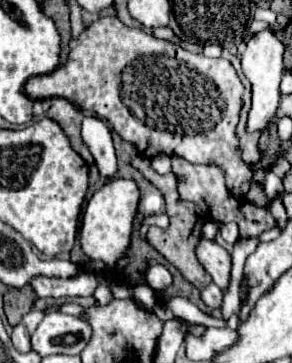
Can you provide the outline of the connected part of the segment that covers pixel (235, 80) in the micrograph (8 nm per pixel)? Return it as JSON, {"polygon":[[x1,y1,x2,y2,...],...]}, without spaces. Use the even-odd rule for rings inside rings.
{"polygon":[[117,16,97,18,77,38,71,38,65,64,51,74,33,76,25,86,25,92,33,100,59,96,83,110,107,118,113,124,113,130,123,140,131,142,143,158,167,154,185,158,191,164,219,164,225,174,225,184,235,198,243,198,253,182,253,170,243,162,239,138,235,134,243,106,243,90,245,88,229,60,191,54,179,44,159,40,141,28,127,28]]}

